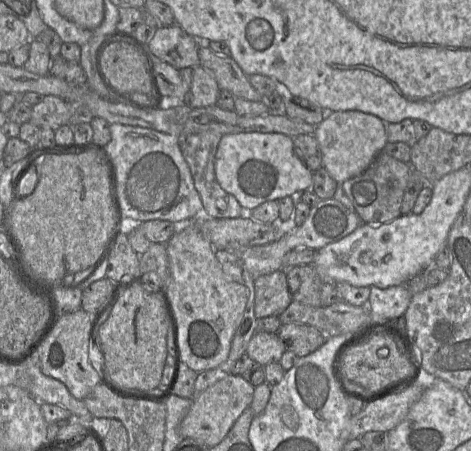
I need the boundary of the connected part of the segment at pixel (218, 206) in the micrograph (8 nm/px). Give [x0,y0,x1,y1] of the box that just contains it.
[177,132,242,218]

